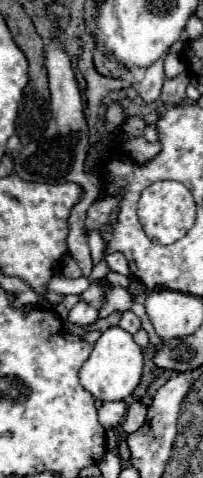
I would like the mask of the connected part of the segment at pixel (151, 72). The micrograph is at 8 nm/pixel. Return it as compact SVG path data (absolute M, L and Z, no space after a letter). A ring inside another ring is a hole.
M163 58L157 60L153 66L147 68L145 72L145 78L141 80L139 84L139 94L145 102L155 102L161 94L161 88L163 88L163 82L165 82L165 74L163 74Z

